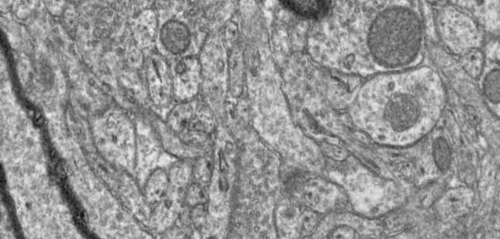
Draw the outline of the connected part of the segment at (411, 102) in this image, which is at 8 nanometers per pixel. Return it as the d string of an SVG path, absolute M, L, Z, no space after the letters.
M426 61L406 71L381 73L365 79L346 112L355 127L366 133L374 145L403 148L424 139L446 106L446 89L436 67Z

